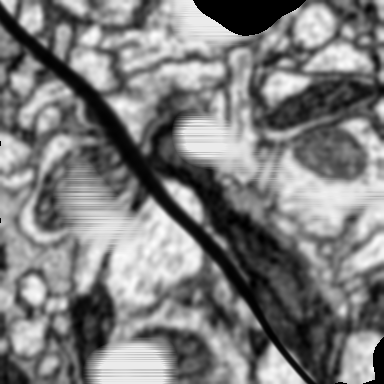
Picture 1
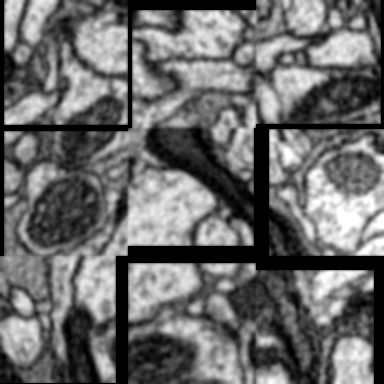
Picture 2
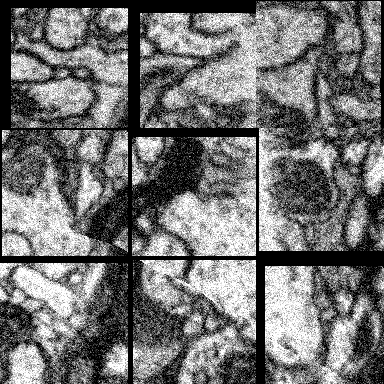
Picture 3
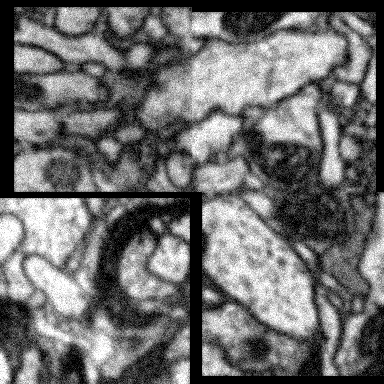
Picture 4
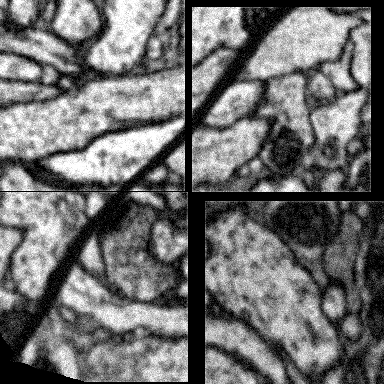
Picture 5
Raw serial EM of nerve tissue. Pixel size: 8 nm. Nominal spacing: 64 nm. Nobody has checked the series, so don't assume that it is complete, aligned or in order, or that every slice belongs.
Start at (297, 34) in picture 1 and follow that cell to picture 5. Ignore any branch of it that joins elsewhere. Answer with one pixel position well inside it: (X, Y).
(79, 19)

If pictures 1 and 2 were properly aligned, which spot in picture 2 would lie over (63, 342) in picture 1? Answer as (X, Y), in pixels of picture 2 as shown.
(54, 344)

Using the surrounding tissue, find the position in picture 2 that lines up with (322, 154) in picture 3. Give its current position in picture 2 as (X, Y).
(43, 184)

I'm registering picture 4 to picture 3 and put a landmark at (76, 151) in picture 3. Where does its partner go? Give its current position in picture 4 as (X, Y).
(120, 158)

